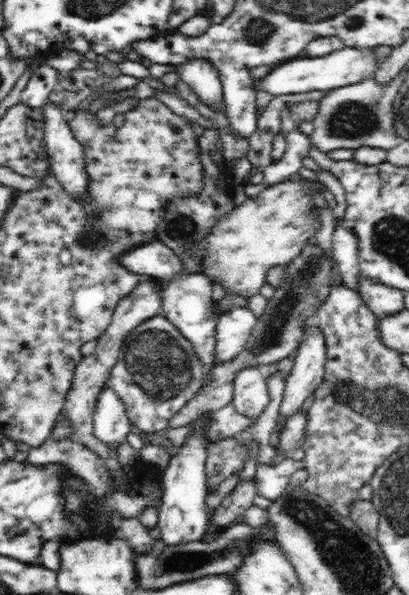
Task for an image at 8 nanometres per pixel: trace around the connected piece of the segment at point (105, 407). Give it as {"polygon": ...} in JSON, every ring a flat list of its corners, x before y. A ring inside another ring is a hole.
{"polygon":[[109,387,100,391,93,413,94,436,118,453,117,447,128,441,128,435,132,435,131,424,118,395]]}

